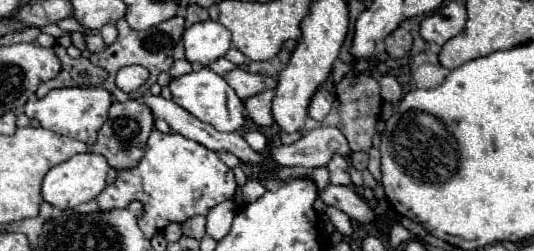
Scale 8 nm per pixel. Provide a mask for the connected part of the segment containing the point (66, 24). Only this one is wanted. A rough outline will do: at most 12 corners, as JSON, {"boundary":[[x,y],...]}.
{"boundary":[[66,18],[57,25],[68,32],[98,34],[98,30],[84,30],[74,18]]}

